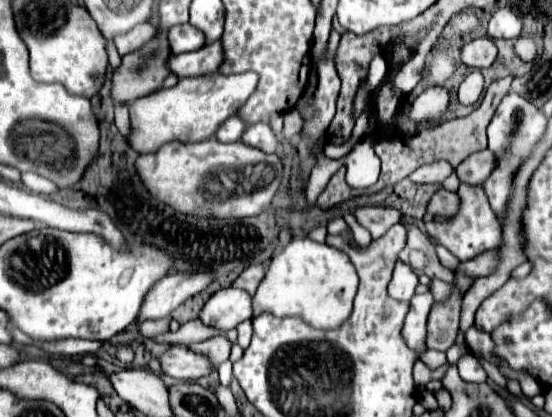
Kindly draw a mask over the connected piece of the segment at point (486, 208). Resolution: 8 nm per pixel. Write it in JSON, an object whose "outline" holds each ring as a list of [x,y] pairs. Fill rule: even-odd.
{"outline":[[[459,186],[459,212],[445,220],[445,222],[427,222],[427,232],[437,244],[451,250],[459,260],[471,260],[485,250],[493,250],[501,242],[501,224],[493,214],[487,196],[483,194],[481,186]]]}

